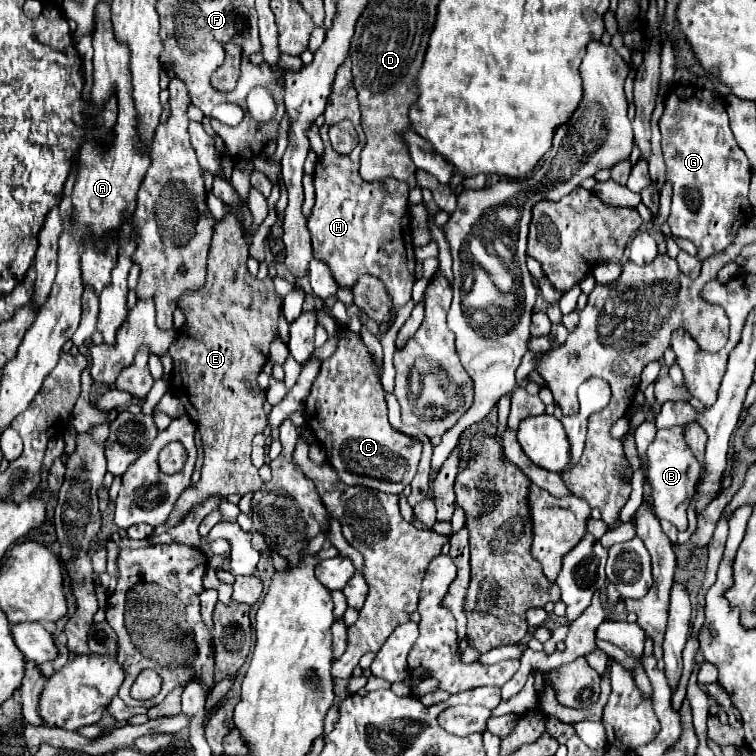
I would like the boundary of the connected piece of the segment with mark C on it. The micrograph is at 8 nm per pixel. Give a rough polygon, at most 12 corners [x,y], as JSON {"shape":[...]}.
{"shape":[[315,310],[333,356],[305,424],[347,486],[401,494],[421,442],[387,420],[361,338]]}

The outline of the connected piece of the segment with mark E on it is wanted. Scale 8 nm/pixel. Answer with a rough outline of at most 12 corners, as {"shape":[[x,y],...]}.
{"shape":[[235,216],[213,228],[203,288],[179,298],[171,394],[201,432],[213,494],[263,488],[257,374],[277,332],[272,278],[249,276]]}

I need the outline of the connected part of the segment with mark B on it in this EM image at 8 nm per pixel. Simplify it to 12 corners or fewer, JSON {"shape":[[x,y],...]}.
{"shape":[[685,428],[657,430],[647,448],[653,510],[687,528],[701,464]]}

